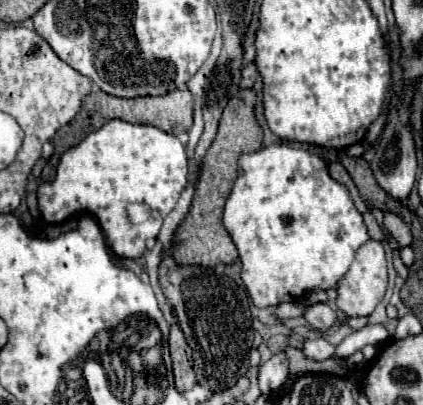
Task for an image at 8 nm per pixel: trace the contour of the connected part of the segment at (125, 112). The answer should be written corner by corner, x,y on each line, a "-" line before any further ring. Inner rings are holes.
173,90
169,94
163,94
163,96
143,96
143,98
117,98
117,96
109,96
105,92
93,92
93,94
87,94
83,98
83,106
81,106
81,112
67,124
63,126
55,138
53,138
53,144
55,144
55,154
49,158
47,166
43,168
43,182
53,182
55,178
55,170
57,170
57,164
63,156
63,152
67,152
69,148
77,146
87,134
99,130
105,122
113,120
113,118
119,118
119,120
125,120
125,122
131,122
131,124
151,124
151,126
157,126
161,128
163,132
169,132
169,134
179,134
183,130
189,130
191,124
193,124
193,100
191,100
191,92
189,90

